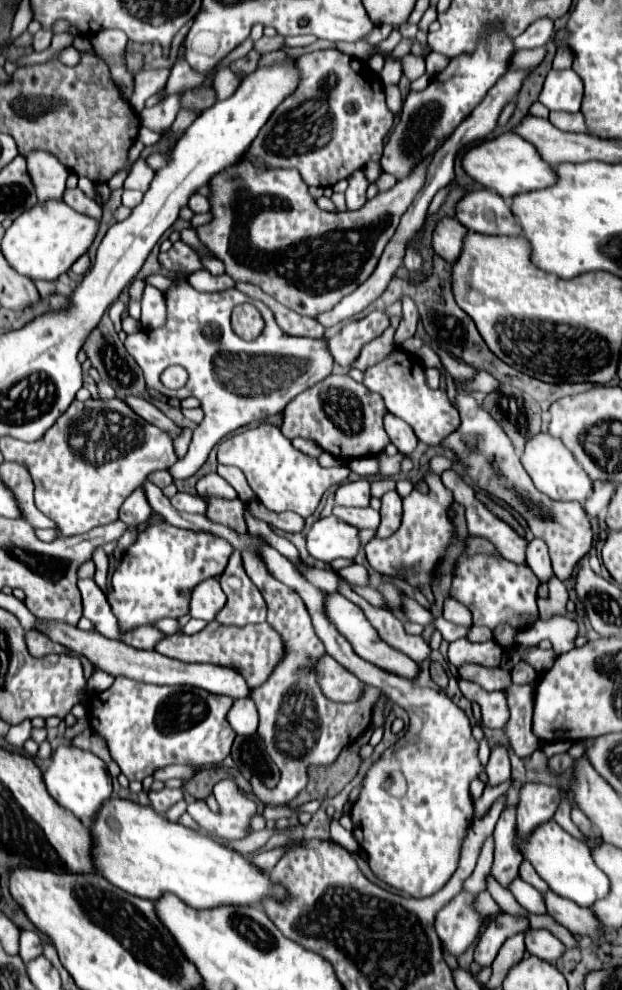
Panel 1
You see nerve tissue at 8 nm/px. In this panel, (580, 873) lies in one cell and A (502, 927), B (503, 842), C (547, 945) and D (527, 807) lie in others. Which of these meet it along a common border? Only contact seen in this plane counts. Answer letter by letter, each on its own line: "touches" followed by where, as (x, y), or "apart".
A: apart
B: touches (519, 848)
C: apart
D: touches (534, 829)

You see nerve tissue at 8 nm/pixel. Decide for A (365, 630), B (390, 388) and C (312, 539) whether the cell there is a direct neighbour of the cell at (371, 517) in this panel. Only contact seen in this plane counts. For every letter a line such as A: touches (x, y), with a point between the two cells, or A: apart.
A: apart
B: apart
C: touches (345, 522)

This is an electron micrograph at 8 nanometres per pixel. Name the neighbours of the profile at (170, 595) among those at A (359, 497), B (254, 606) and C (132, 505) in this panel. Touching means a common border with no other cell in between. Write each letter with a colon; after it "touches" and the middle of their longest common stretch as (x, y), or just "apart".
A: apart
B: touches (227, 564)
C: touches (132, 543)

